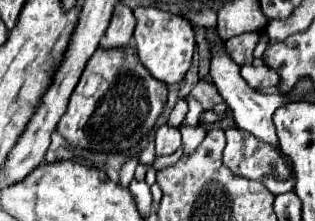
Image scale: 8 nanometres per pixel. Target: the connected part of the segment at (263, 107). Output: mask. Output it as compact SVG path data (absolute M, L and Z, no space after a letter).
M210 28L210 30L208 30L208 40L212 42L212 54L214 54L212 66L210 66L210 74L212 74L212 80L214 80L216 88L218 88L218 92L222 94L222 98L226 100L226 104L232 108L232 114L234 114L234 120L236 120L238 128L242 128L242 130L254 134L254 136L260 138L262 142L266 142L266 144L270 144L272 148L276 148L276 150L280 152L284 164L292 170L292 162L288 160L286 154L282 154L280 142L278 142L278 136L276 136L276 130L274 130L274 124L272 124L272 114L274 114L274 110L276 110L278 106L286 104L288 100L286 100L282 94L260 94L260 92L254 92L252 88L248 88L248 84L246 84L246 82L242 80L242 76L240 76L240 66L236 66L236 62L232 62L232 60L228 58L228 54L224 52L222 46L220 46L220 48L214 46L216 38L218 38L218 36L216 36L216 30Z

